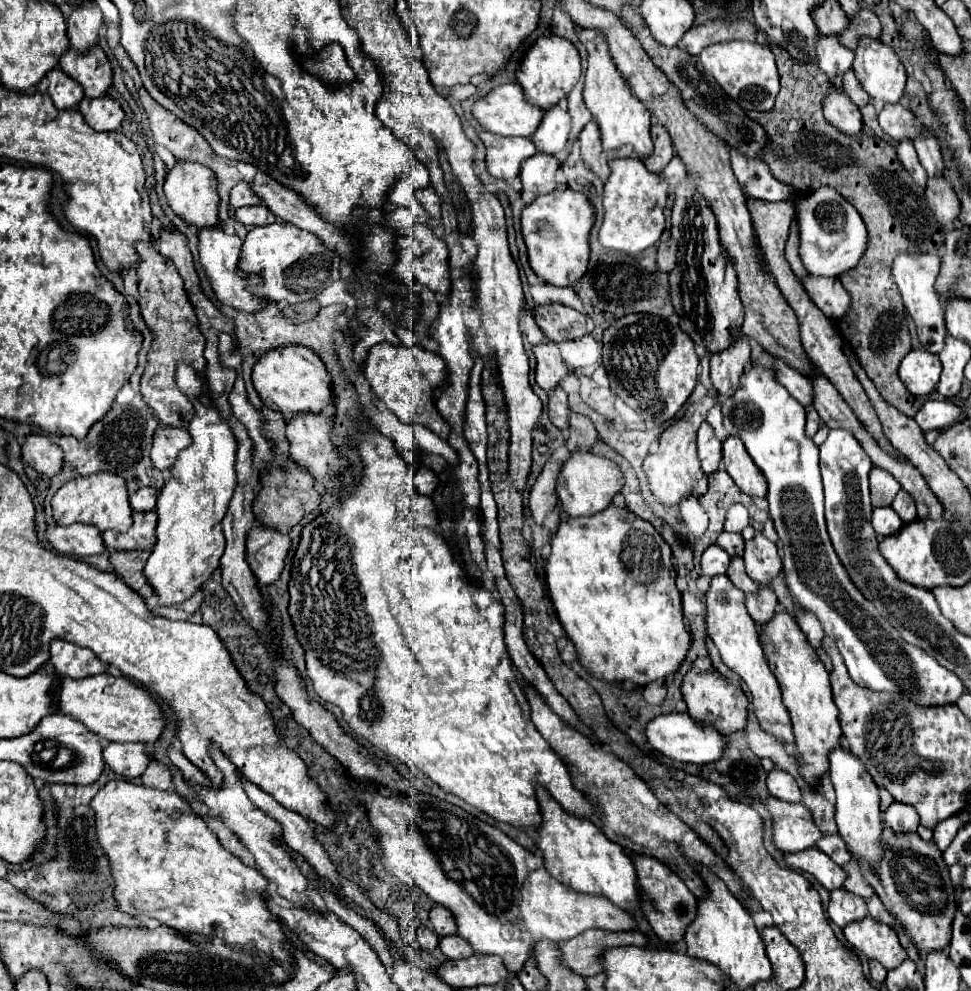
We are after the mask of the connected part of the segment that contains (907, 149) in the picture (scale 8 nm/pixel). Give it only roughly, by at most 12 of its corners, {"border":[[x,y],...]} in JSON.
{"border":[[912,142],[896,146],[904,168],[918,182],[926,186],[926,170],[918,162]]}

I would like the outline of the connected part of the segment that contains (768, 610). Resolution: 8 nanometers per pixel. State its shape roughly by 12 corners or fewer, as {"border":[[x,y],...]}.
{"border":[[770,588],[746,596],[758,626],[770,622],[778,600]]}

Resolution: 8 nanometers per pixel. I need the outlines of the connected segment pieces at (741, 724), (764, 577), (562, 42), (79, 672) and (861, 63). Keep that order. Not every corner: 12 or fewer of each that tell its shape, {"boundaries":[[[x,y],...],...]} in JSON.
{"boundaries":[[[698,658],[684,676],[688,714],[722,736],[744,730],[748,698]],[[764,534],[746,542],[748,576],[766,586],[782,570],[778,548]],[[540,36],[520,64],[530,104],[548,110],[580,78],[580,54]],[[52,640],[50,664],[70,678],[106,672],[92,650]],[[860,38],[852,70],[872,102],[898,102],[906,70],[882,40]]]}

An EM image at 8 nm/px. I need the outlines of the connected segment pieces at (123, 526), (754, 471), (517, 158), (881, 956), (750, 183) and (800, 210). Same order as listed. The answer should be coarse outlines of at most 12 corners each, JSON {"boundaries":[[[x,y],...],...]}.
{"boundaries":[[[118,474],[64,482],[52,496],[56,524],[132,526]],[[738,436],[724,442],[726,472],[752,498],[766,496],[766,478]],[[480,132],[486,170],[516,178],[522,162],[536,154],[528,138]],[[874,920],[844,926],[846,940],[886,970],[906,960],[894,928]],[[730,150],[744,192],[762,200],[788,200],[794,188],[778,182],[762,160]],[[834,188],[796,204],[800,260],[840,276],[866,252],[866,226]]]}

